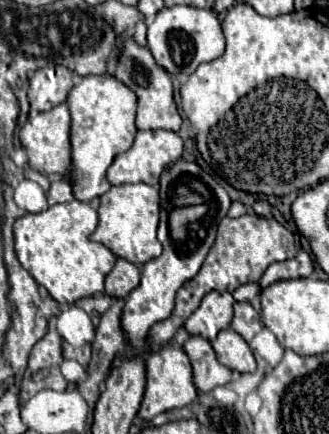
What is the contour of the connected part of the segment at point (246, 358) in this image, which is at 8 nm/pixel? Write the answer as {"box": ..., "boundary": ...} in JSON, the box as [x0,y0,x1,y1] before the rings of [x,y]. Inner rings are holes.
{"box":[211,327,255,373],"boundary":[[[231,327],[223,329],[211,345],[213,345],[213,349],[217,353],[217,361],[221,365],[225,365],[233,371],[239,371],[239,373],[253,373],[255,371],[253,351],[249,349],[247,341]]]}

